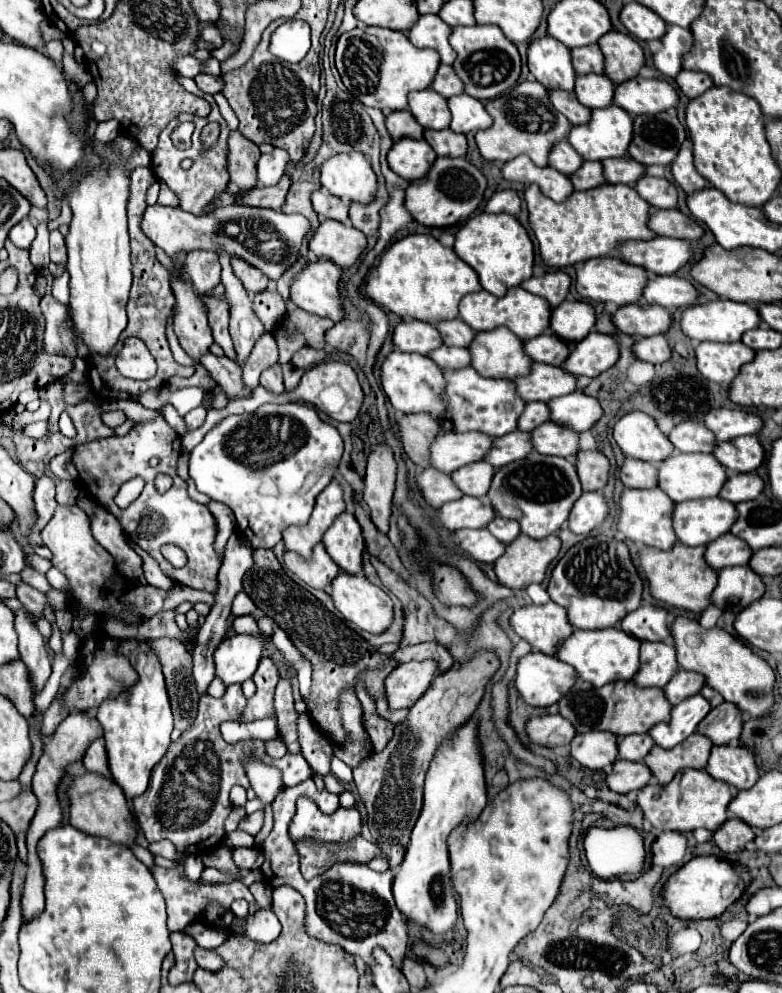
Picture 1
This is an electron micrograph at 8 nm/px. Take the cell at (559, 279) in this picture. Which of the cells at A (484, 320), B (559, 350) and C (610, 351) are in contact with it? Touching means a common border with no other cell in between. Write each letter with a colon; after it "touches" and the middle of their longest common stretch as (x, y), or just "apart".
A: touches (536, 295)
B: apart
C: apart

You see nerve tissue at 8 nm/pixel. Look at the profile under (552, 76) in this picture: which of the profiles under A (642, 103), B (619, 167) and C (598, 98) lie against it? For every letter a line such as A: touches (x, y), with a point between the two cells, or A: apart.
A: apart
B: apart
C: touches (574, 82)

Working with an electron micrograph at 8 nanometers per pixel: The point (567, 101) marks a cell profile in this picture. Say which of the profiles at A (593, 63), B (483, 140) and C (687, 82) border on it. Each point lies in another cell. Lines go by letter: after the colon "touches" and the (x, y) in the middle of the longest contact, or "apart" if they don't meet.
A: apart
B: touches (556, 109)
C: apart

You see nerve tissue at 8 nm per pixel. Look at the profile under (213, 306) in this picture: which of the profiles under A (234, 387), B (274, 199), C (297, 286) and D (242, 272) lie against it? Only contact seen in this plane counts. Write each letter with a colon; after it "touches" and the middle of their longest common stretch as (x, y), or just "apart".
A: touches (229, 358)
B: apart
C: apart
D: apart

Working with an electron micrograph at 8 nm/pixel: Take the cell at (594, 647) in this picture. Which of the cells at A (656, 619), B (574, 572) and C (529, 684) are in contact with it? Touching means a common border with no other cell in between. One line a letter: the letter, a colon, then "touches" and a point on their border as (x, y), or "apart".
A: touches (630, 634)
B: touches (597, 628)
C: touches (569, 665)

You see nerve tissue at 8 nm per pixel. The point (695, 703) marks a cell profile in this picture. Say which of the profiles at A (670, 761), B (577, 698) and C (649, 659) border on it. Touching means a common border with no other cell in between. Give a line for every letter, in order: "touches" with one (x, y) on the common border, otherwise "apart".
A: touches (675, 745)
B: touches (662, 721)
C: apart

